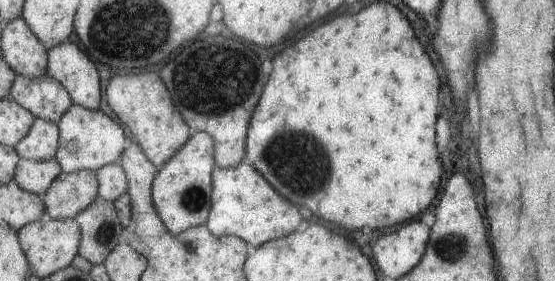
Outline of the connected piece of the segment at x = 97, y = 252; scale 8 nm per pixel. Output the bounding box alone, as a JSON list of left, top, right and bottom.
[73,196,127,265]

